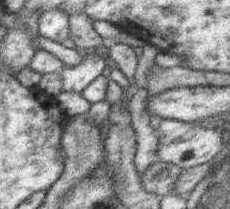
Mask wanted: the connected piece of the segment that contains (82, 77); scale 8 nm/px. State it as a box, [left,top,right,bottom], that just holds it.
[60,51,105,93]

